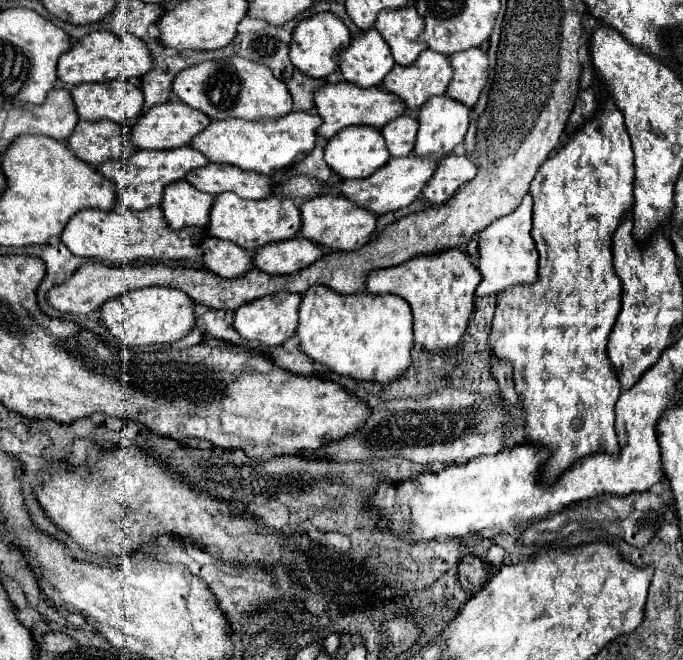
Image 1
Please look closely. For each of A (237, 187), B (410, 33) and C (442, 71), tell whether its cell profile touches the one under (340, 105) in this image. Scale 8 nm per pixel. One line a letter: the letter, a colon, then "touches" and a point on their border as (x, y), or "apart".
A: apart
B: apart
C: touches (395, 95)

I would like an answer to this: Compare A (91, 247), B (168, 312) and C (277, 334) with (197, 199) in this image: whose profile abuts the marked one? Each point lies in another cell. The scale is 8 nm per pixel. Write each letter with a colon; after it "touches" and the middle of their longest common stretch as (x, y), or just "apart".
A: touches (167, 222)
B: apart
C: apart

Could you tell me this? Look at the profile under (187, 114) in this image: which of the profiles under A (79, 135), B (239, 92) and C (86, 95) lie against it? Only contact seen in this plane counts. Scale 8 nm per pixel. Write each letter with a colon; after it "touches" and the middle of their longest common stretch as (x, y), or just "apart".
A: touches (129, 140)
B: touches (196, 109)
C: touches (136, 119)

